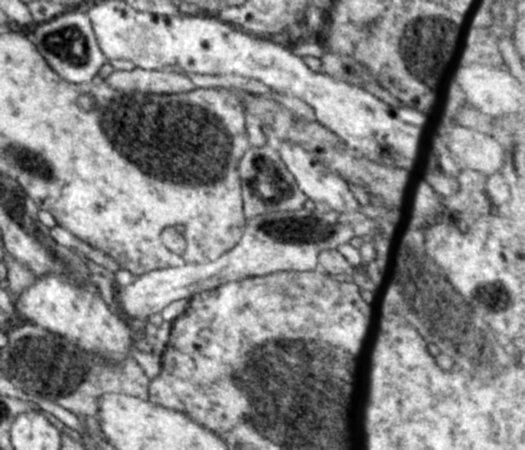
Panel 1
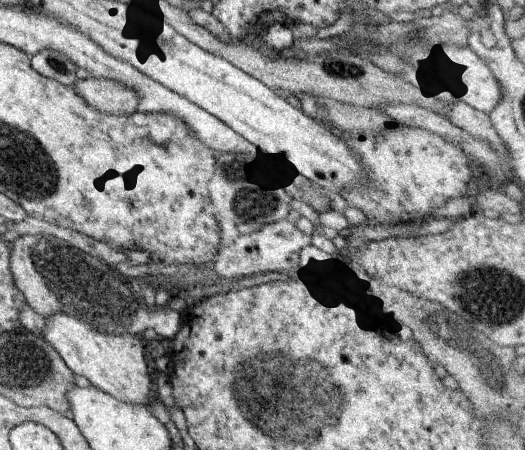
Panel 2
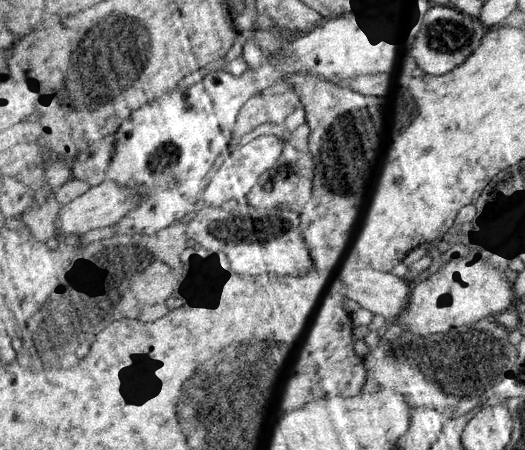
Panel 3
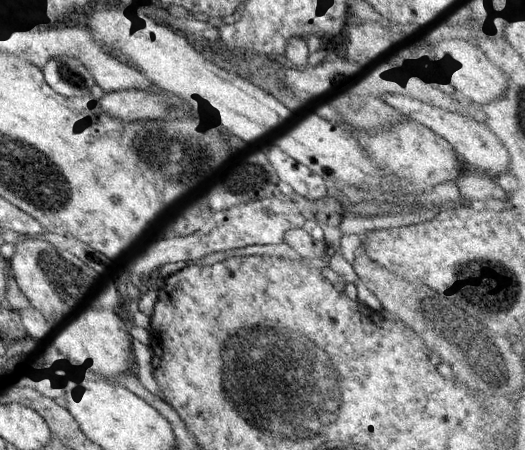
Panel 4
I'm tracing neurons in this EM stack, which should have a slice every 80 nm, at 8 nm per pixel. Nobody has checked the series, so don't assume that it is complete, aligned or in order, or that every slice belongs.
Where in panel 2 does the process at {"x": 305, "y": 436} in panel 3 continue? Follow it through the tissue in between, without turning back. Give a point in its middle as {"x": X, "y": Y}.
{"x": 129, "y": 436}

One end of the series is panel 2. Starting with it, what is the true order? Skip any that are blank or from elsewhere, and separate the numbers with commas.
2, 4, 1, 3

